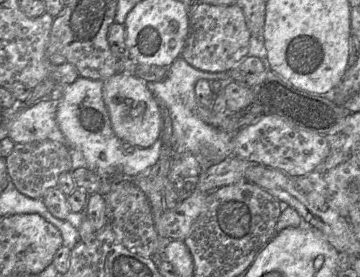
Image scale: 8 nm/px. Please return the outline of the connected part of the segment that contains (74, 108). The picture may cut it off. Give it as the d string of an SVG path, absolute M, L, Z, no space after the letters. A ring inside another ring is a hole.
M81 76L73 83L66 85L62 98L56 103L58 126L67 144L76 154L76 165L85 165L101 176L137 176L158 161L162 148L161 135L150 147L138 147L132 153L125 154L121 150L121 139L116 136L111 126L109 113L103 98L103 85L104 81L102 80L92 80Z

